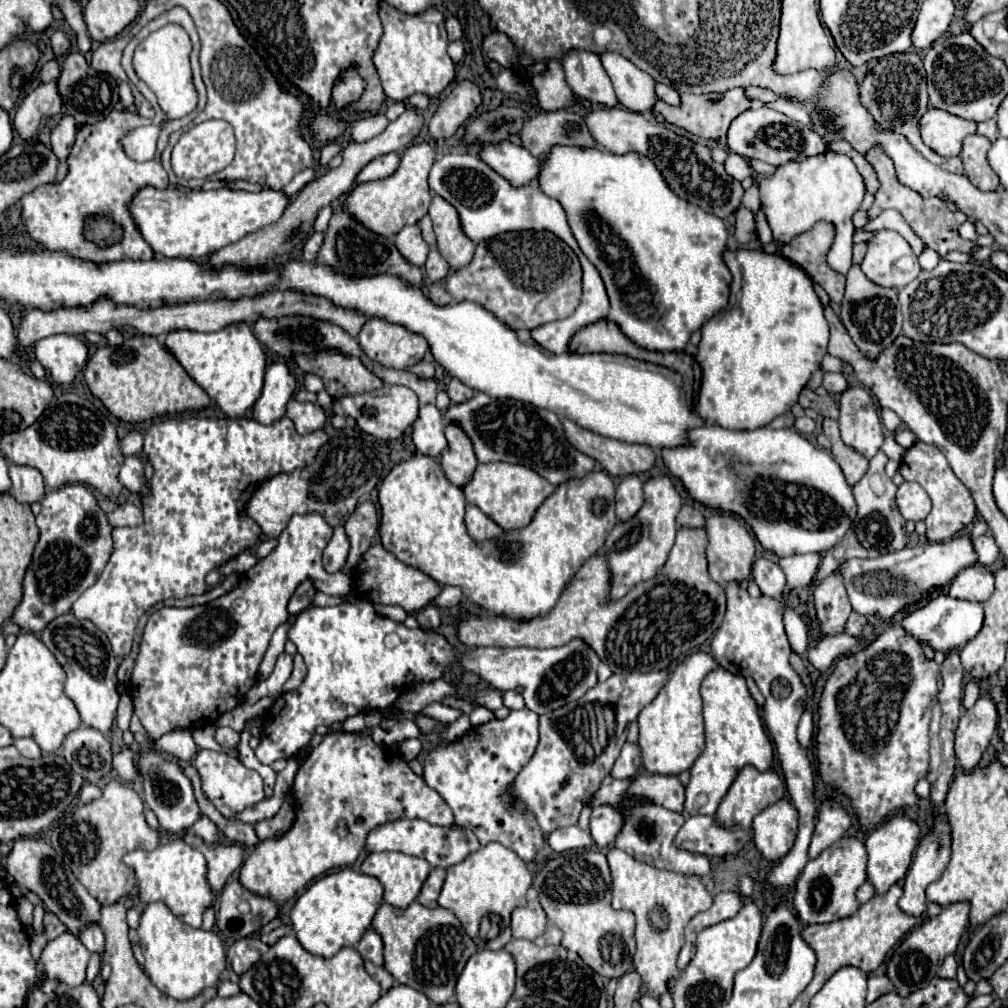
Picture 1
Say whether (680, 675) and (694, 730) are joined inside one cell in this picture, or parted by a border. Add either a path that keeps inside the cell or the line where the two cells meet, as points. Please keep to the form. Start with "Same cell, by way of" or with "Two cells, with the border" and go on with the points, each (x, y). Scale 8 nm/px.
Same cell, by way of (681, 709), (700, 724), (696, 730)

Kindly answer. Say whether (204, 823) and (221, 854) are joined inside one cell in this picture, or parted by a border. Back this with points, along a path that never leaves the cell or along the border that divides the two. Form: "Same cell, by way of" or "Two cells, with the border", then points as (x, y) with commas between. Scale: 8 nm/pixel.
Two cells, with the border (188, 832), (196, 834), (198, 837), (201, 837), (206, 843), (217, 843), (221, 840)

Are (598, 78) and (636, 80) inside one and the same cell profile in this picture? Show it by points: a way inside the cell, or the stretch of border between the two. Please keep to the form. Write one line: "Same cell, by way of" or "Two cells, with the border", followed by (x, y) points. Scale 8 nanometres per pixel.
Two cells, with the border (600, 56), (602, 65), (606, 73), (608, 73), (608, 77), (610, 77), (616, 92), (619, 106)

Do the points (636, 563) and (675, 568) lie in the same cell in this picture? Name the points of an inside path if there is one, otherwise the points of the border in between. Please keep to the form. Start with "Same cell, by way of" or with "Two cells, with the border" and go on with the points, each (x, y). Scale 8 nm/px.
Two cells, with the border (619, 599), (624, 597), (639, 582), (646, 582), (648, 579), (655, 577), (656, 573), (666, 564), (675, 543), (677, 529)

